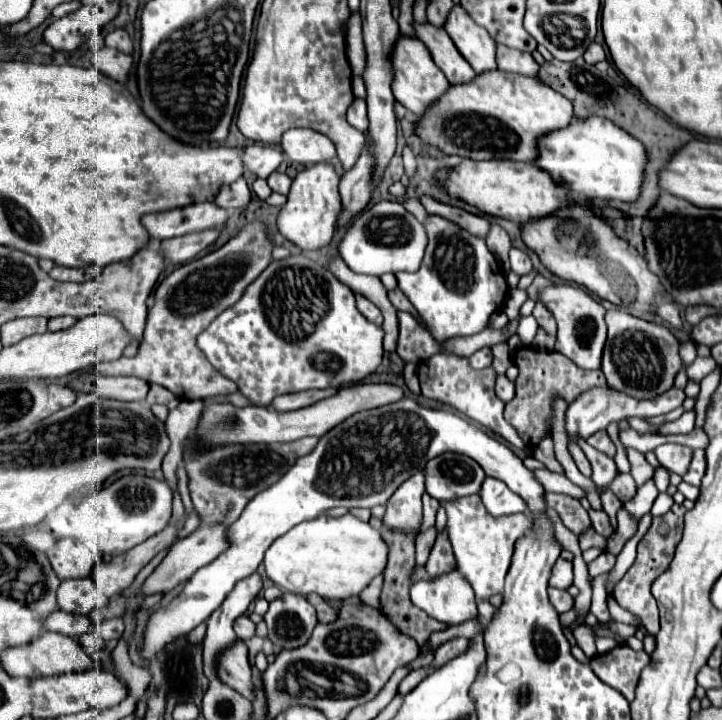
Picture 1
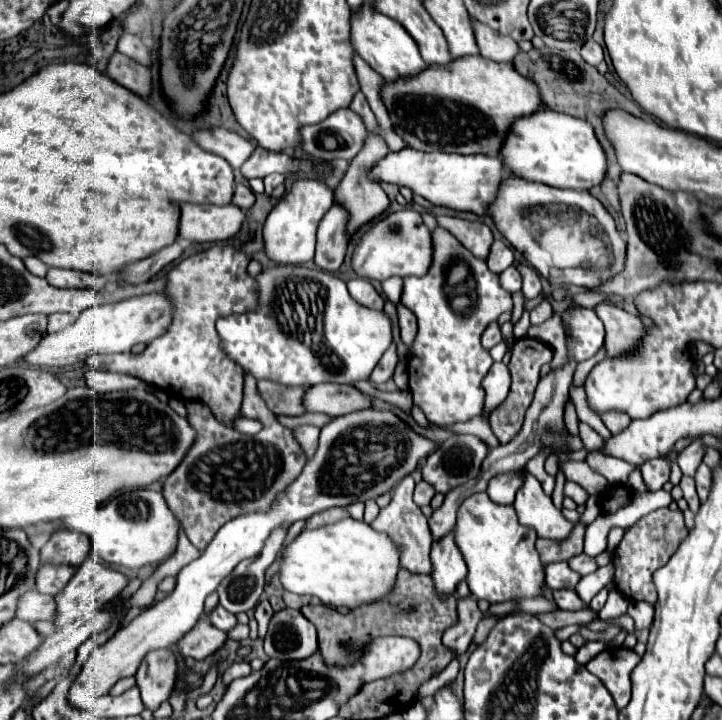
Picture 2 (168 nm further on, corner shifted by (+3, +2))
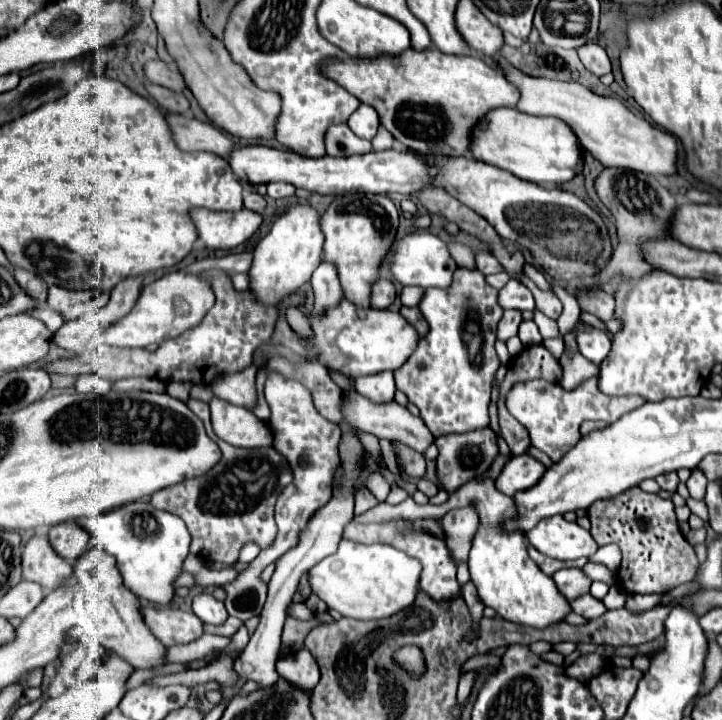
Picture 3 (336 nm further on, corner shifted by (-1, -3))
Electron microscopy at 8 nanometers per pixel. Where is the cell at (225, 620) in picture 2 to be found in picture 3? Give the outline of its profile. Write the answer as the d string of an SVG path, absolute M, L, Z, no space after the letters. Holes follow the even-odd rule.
M207 593L197 595L193 599L193 611L207 625L223 625L225 619L229 617L225 605Z

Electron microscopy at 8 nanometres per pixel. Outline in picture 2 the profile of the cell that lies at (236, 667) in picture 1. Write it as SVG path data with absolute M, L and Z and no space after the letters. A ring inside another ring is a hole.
M201 618L187 634L183 634L183 638L179 638L175 642L175 648L185 658L201 660L201 658L213 654L217 648L221 648L225 640L227 640L227 636L223 630L217 630L205 618Z

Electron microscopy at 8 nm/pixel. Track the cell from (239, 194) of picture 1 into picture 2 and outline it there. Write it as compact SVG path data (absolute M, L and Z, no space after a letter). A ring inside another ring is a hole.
M237 184L235 186L235 194L233 194L233 204L243 208L243 210L249 210L255 202L255 194L249 186L243 186L243 184Z

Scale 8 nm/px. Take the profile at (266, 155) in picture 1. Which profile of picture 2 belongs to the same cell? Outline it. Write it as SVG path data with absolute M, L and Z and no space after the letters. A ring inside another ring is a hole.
M215 126L211 130L199 128L191 136L203 150L225 158L231 164L231 168L235 168L235 170L239 170L241 164L255 150L255 146L247 138L243 138L235 132L229 132L225 128L219 128L219 126Z

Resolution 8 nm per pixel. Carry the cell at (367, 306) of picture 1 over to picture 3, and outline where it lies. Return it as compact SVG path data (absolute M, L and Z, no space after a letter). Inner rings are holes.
M379 279L379 281L373 285L373 289L371 289L369 303L371 303L371 307L375 307L375 309L387 309L387 307L393 303L395 295L397 295L395 285L393 285L389 279Z

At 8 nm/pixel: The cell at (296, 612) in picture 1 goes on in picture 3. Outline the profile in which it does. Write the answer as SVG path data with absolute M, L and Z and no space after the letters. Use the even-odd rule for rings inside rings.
M307 647L299 649L299 653L279 657L277 673L303 689L313 689L319 681L319 665Z

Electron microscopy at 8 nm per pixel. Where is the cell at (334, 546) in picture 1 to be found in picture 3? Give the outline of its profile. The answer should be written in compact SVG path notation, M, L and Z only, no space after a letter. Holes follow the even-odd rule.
M341 539L337 553L311 567L309 587L329 609L339 611L343 617L369 621L391 617L399 609L411 605L419 587L419 573L419 561L391 545L363 545Z

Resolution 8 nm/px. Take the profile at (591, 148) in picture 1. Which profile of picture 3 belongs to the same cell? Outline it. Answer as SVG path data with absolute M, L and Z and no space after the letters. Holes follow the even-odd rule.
M493 109L475 129L471 151L479 161L537 185L561 185L571 181L579 173L579 163L583 159L579 139L565 121L527 115L519 109Z

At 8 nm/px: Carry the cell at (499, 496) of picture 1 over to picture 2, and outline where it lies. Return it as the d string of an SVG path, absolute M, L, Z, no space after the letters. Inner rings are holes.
M505 472L489 480L487 494L497 504L513 504L517 490L523 486L523 476L519 472Z

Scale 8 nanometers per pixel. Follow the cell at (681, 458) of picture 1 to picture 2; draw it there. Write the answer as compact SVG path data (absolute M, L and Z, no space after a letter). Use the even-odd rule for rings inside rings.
M695 440L679 454L677 464L685 476L695 476L699 464L703 462L703 456L705 456L705 444L701 440Z

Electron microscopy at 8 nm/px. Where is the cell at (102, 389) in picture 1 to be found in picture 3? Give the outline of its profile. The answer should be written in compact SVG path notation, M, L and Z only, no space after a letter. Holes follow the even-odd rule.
M79 375L75 383L77 393L97 393L97 395L107 395L113 389L113 383L99 377L99 375Z

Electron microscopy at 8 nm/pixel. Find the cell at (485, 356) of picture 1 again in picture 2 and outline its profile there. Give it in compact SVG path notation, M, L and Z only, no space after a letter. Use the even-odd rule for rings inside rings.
M495 320L495 322L491 322L489 326L487 326L487 330L483 332L483 336L481 336L481 344L483 344L483 348L487 348L487 350L491 350L495 344L499 344L501 342L501 328L499 328L499 322Z

